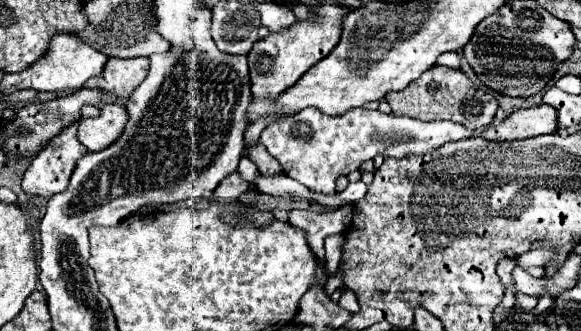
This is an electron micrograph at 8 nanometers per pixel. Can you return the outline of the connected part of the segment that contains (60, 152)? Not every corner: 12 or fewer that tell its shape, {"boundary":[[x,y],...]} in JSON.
{"boundary":[[71,124],[33,158],[23,190],[63,192],[87,148]]}

